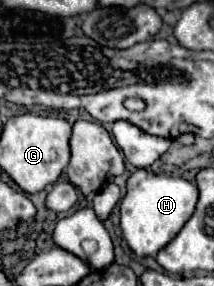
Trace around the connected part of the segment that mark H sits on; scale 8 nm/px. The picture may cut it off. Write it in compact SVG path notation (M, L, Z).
M148 170L134 172L128 178L126 190L128 192L120 204L120 228L130 250L140 258L154 256L158 250L162 250L188 222L198 200L198 188L194 182L164 174L152 174Z

